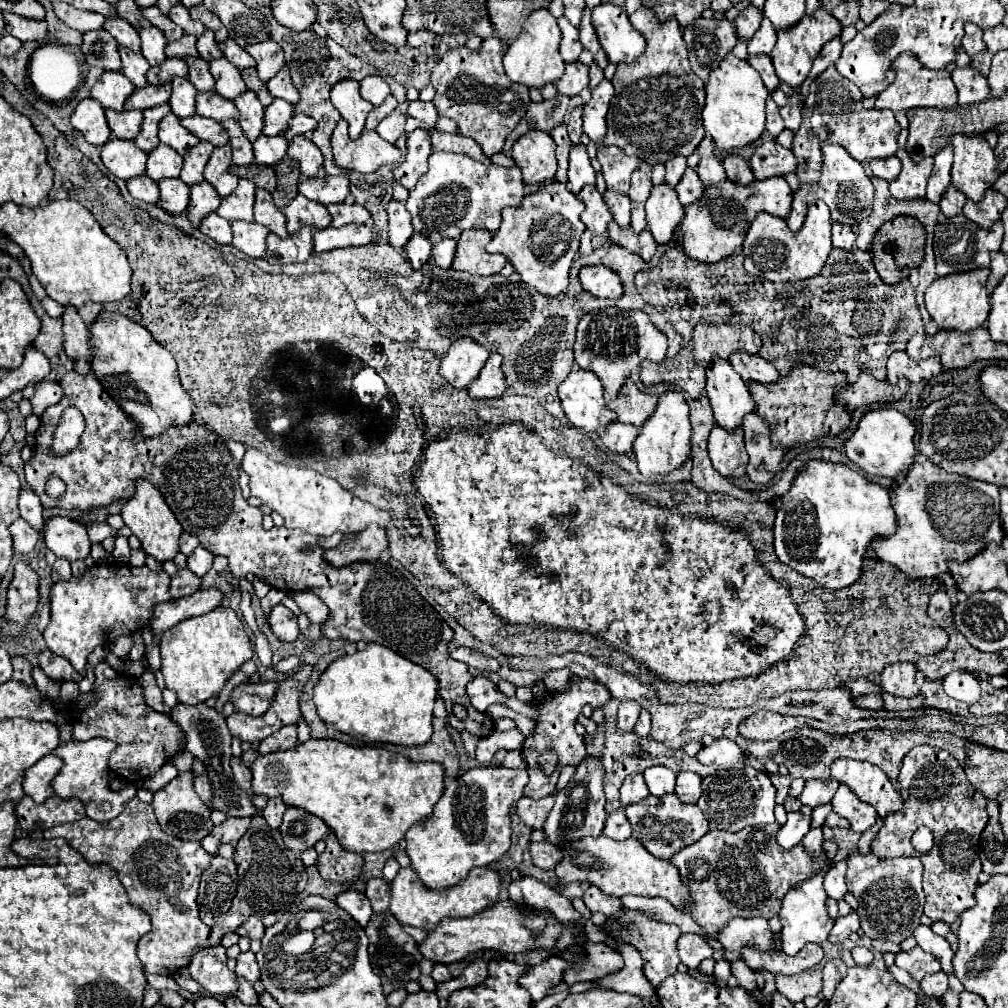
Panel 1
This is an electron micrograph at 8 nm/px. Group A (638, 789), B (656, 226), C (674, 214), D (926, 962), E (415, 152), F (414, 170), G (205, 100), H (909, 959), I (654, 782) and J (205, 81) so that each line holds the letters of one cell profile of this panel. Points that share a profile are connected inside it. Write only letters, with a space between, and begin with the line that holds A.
A
B C
D H
E F
G
I
J

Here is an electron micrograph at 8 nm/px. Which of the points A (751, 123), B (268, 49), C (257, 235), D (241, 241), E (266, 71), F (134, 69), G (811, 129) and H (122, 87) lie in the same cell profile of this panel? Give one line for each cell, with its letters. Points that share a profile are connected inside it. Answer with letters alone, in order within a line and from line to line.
A
B E
C D
F
G
H

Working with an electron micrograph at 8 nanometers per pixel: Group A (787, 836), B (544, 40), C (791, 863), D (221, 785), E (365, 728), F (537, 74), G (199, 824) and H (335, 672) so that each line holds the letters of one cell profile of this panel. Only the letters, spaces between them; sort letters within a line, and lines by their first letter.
A
B F
C
D
E H
G

